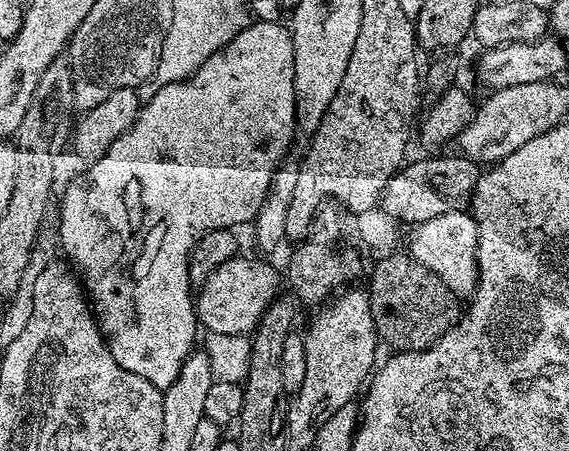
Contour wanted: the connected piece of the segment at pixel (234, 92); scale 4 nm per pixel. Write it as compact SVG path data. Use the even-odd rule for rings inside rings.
M255 22L245 26L228 46L223 46L214 56L207 58L185 82L159 87L155 91L157 94L141 105L136 123L98 161L91 163L87 167L88 171L77 182L70 183L65 188L64 195L61 198L59 195L58 198L58 246L60 250L64 249L68 253L67 261L78 271L78 277L90 299L92 313L100 323L104 343L110 348L110 356L114 356L114 360L118 360L118 364L122 364L126 372L134 372L134 376L150 380L150 384L154 384L154 388L162 392L178 380L184 361L193 353L195 347L192 345L196 342L198 323L194 305L194 282L190 277L190 259L197 240L211 230L232 230L243 222L251 223L255 219L268 198L268 191L272 189L272 179L281 169L285 161L283 158L292 146L292 137L298 134L294 48L289 27L279 26L276 22Z

